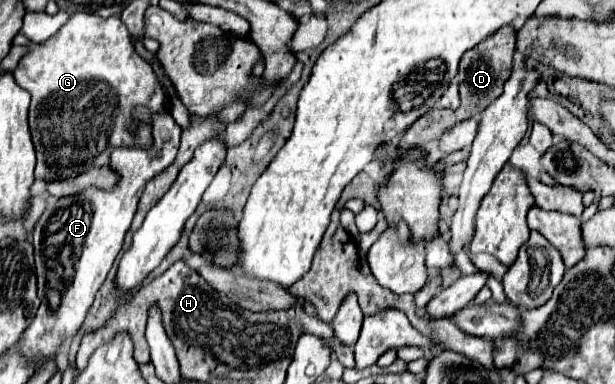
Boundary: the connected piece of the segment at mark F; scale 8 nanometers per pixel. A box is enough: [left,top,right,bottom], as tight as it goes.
[18,106,180,360]

